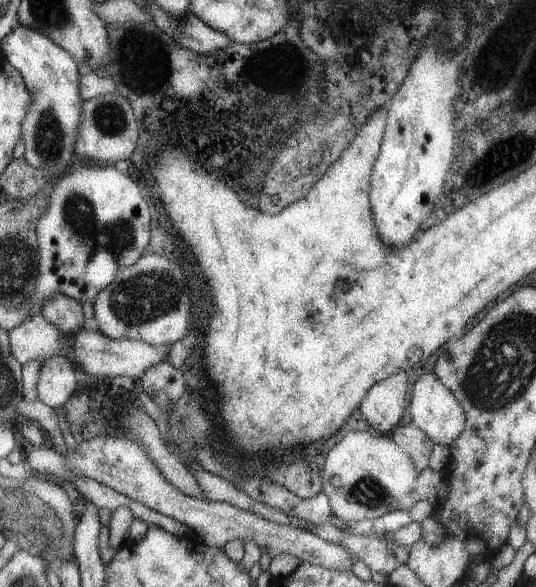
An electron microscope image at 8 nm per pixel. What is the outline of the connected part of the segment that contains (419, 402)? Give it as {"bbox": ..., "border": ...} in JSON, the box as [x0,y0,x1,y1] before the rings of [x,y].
{"bbox":[409,373,467,446],"border":[[[435,373],[419,375],[413,382],[412,401],[409,407],[411,421],[418,426],[434,444],[449,446],[466,426],[467,414],[463,404],[447,388]]]}

